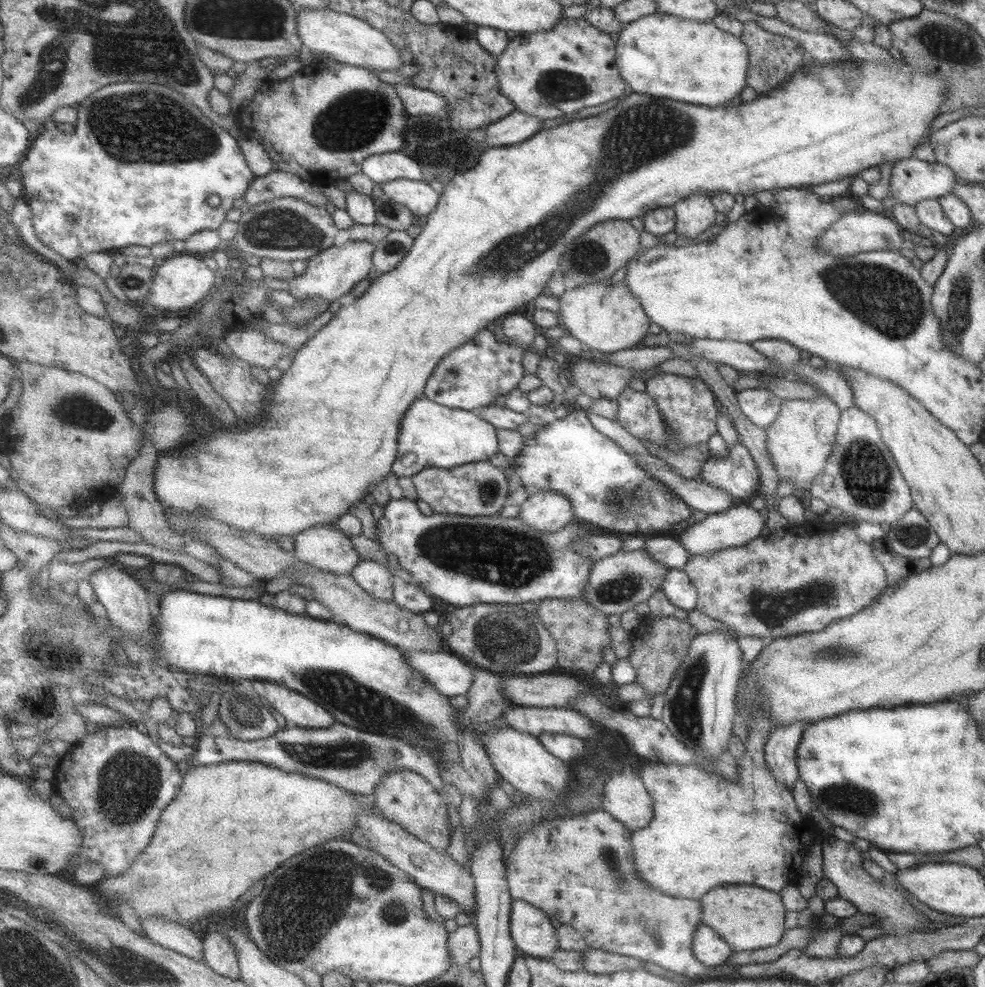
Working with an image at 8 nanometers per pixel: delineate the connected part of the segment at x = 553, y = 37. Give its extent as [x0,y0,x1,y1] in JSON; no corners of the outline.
[498,17,633,122]

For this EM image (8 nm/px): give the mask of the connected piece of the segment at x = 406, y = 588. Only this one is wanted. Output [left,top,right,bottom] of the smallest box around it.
[395,575,436,613]

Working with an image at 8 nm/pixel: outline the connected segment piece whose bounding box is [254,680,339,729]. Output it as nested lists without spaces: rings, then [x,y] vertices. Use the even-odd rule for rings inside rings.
[[[260,680],[254,682],[254,688],[290,725],[320,729],[330,728],[339,721],[323,704],[283,684]]]

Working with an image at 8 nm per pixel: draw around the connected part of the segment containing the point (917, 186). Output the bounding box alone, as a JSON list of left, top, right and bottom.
[882,155,956,208]

